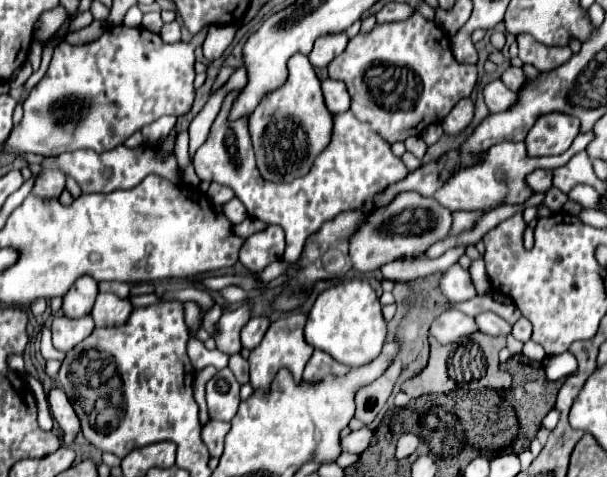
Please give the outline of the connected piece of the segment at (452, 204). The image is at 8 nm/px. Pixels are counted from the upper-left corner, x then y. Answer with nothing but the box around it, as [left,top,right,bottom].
[435,133,591,213]

